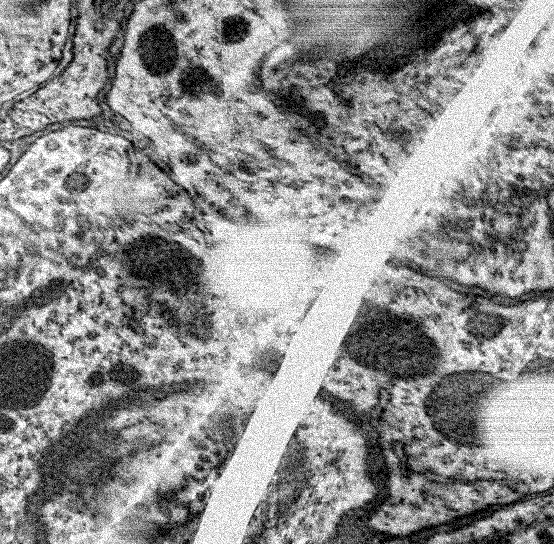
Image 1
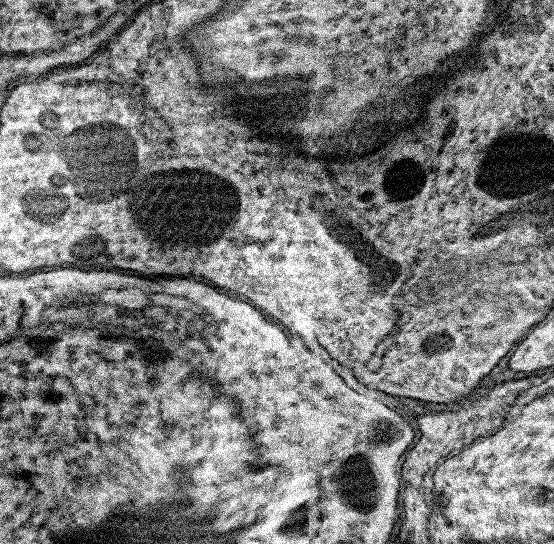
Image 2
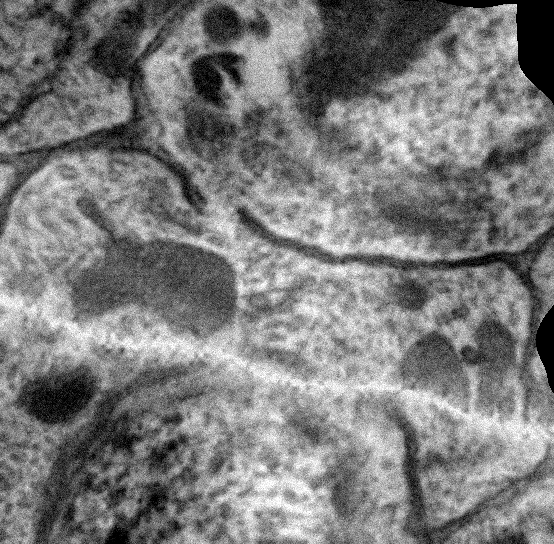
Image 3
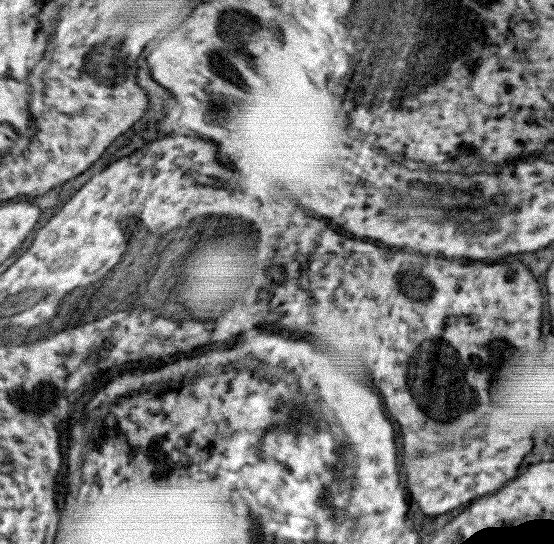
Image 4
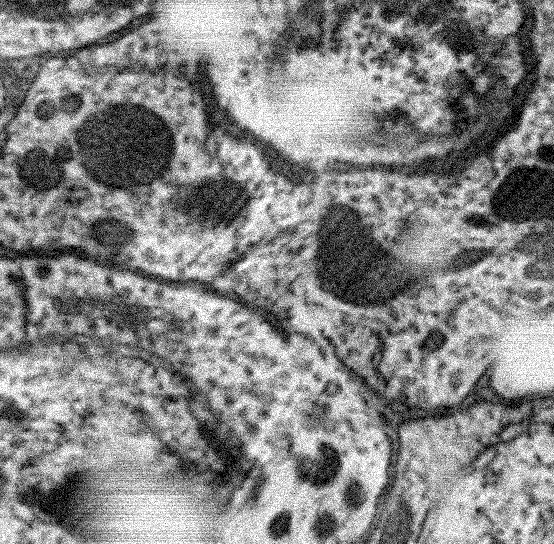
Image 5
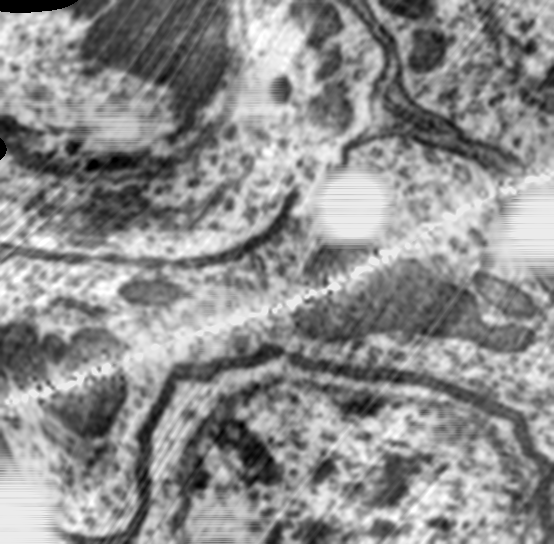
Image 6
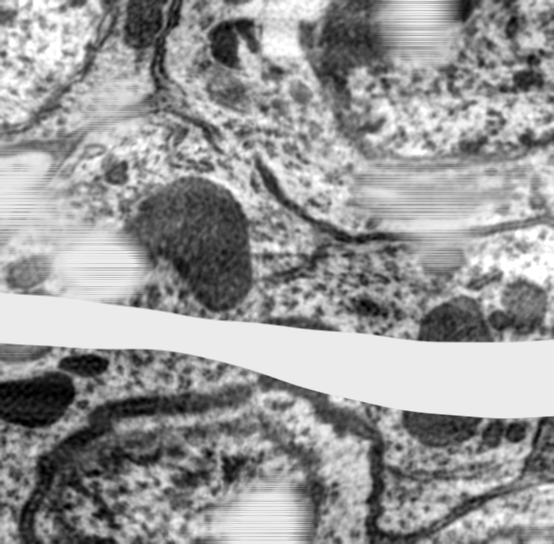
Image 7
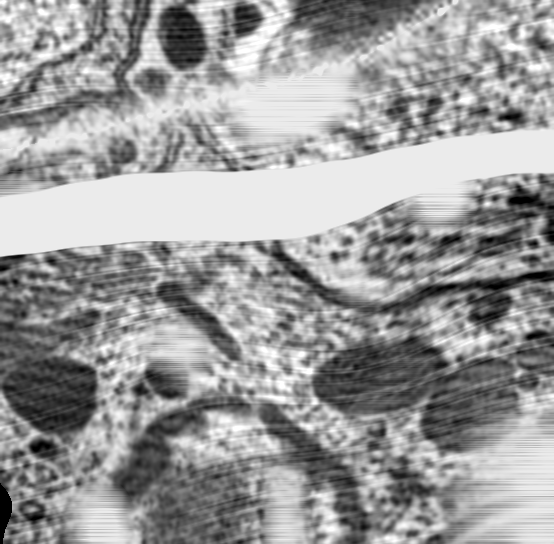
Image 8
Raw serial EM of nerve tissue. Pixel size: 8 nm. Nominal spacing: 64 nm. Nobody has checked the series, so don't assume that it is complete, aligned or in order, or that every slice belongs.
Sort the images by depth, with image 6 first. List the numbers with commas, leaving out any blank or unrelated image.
6, 4, 3, 7, 5, 1, 8, 2

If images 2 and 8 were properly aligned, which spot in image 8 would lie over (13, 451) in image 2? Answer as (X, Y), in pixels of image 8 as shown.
(552, 65)

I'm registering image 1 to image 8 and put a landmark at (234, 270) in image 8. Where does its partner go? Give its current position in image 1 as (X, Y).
(197, 247)

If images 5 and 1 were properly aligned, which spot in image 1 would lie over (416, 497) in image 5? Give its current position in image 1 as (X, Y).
(81, 58)

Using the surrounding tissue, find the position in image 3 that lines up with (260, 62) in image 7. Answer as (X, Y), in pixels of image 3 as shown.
(241, 101)

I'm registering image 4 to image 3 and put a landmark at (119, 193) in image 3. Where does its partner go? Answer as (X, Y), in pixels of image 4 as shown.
(150, 186)

